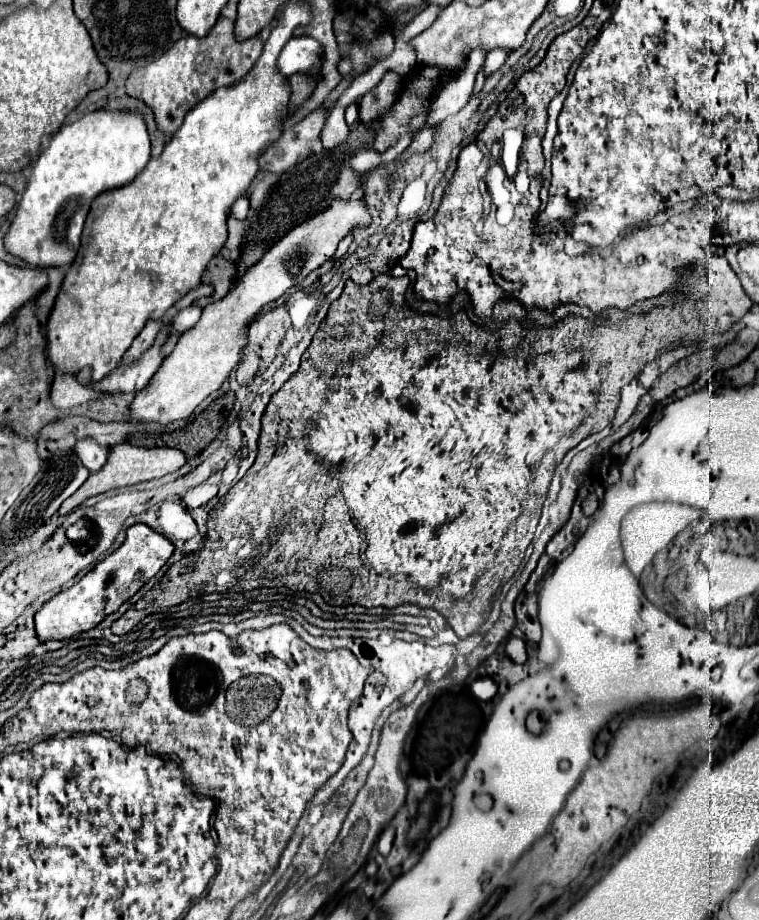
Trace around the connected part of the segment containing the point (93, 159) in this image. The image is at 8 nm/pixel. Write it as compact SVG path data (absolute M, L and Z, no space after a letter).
M94 110L84 114L72 124L64 124L56 134L52 134L48 146L42 148L36 164L32 166L32 176L28 180L26 192L18 202L16 218L10 224L8 234L4 236L4 246L10 254L18 256L30 266L48 268L48 266L68 266L76 258L80 248L80 234L84 220L90 212L92 200L116 186L132 182L150 160L150 138L146 132L146 122L140 112L112 112L112 110Z

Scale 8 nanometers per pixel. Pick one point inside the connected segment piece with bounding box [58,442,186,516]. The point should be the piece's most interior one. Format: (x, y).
(126, 464)

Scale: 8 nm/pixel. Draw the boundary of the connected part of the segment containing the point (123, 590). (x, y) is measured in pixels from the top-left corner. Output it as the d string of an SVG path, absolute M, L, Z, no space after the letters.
M134 524L126 530L124 544L112 552L106 560L96 564L80 582L48 600L36 612L36 636L38 640L68 640L80 632L92 630L108 614L116 612L126 600L130 600L174 554L174 544L152 530L146 524Z

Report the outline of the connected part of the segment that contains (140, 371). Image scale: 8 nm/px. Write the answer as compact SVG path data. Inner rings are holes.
M170 320L164 322L162 326L162 334L158 334L154 346L150 346L150 350L146 350L138 362L134 362L132 366L118 366L114 372L110 372L104 380L100 382L90 382L90 370L84 370L78 380L88 384L90 388L98 390L98 392L130 392L136 394L142 388L146 388L146 384L152 380L152 376L156 374L156 370L162 364L162 346L166 344L166 336L168 336L168 328L170 328Z

